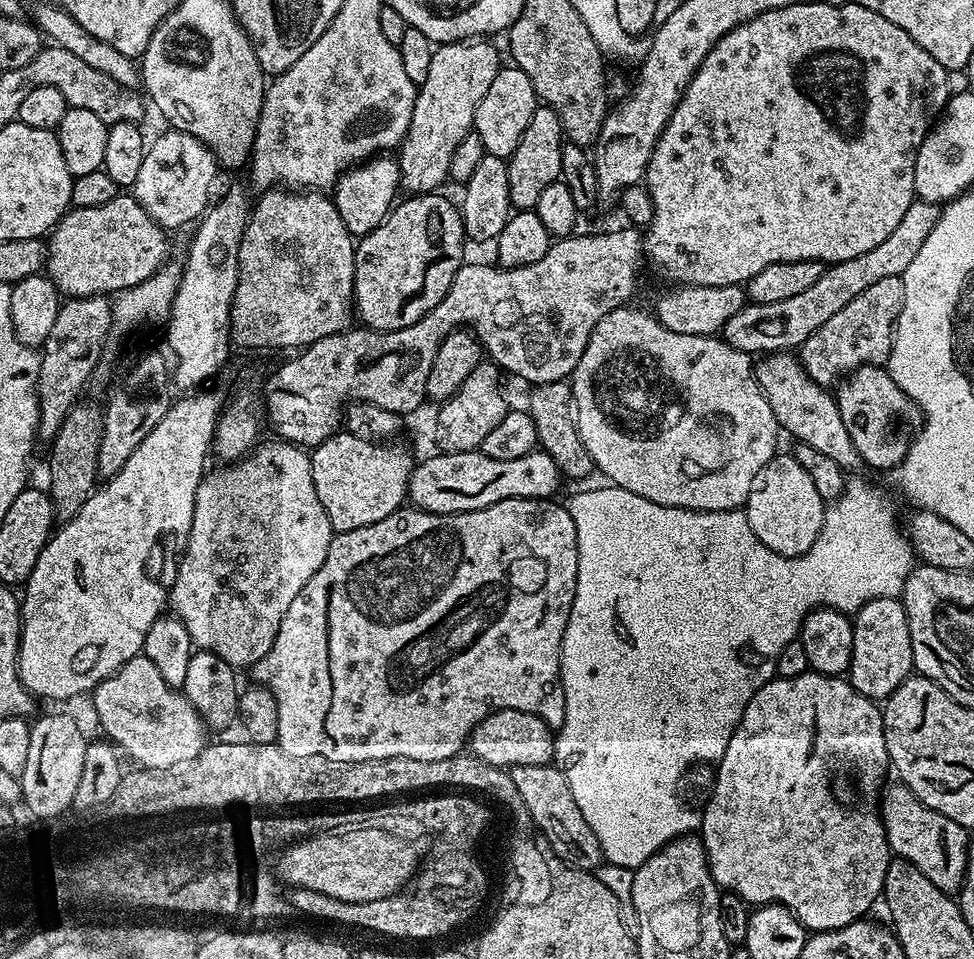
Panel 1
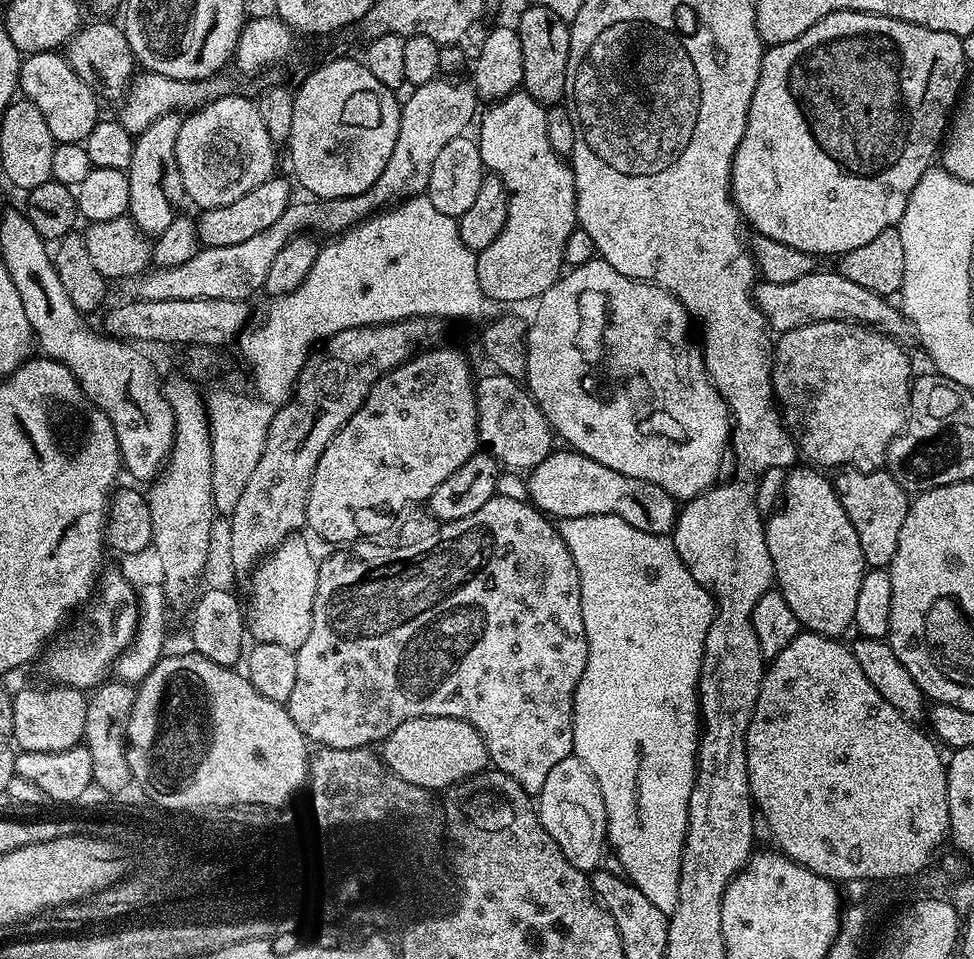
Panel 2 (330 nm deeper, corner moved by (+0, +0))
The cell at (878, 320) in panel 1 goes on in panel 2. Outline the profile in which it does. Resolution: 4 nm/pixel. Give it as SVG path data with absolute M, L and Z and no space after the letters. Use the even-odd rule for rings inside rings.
M819 320L789 332L779 333L772 357L772 390L784 426L795 440L799 455L803 459L804 456L808 459L805 461L816 466L823 466L825 469L832 468L831 470L839 469L841 466L851 466L860 468L863 472L874 472L885 467L890 442L904 429L904 423L908 421L908 399L912 396L914 371L912 372L912 364L908 361L907 354L904 353L904 347L905 345L901 341L893 340L891 336L886 336L869 325L854 324L850 320Z

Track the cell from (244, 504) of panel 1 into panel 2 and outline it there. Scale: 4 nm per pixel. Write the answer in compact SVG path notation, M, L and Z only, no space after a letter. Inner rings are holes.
M300 534L287 536L250 573L252 597L246 600L246 624L253 641L274 642L274 646L295 650L310 634L320 566L317 557L312 557L311 546L302 537Z

